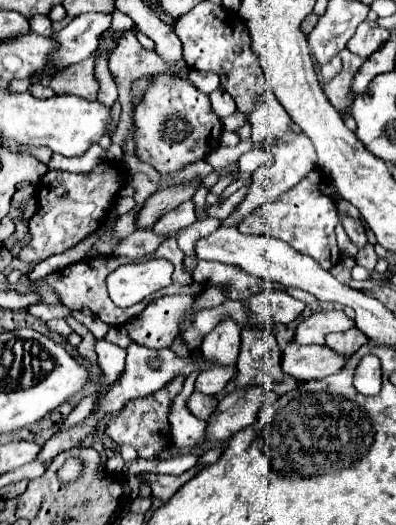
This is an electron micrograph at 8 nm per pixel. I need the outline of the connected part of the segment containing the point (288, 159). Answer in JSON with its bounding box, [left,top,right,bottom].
[221,94,317,226]

